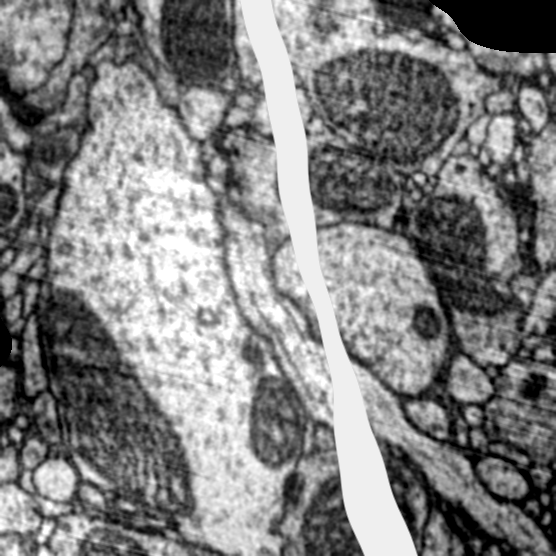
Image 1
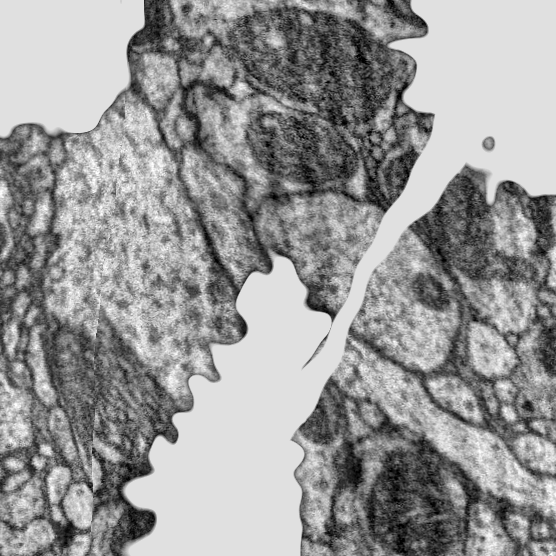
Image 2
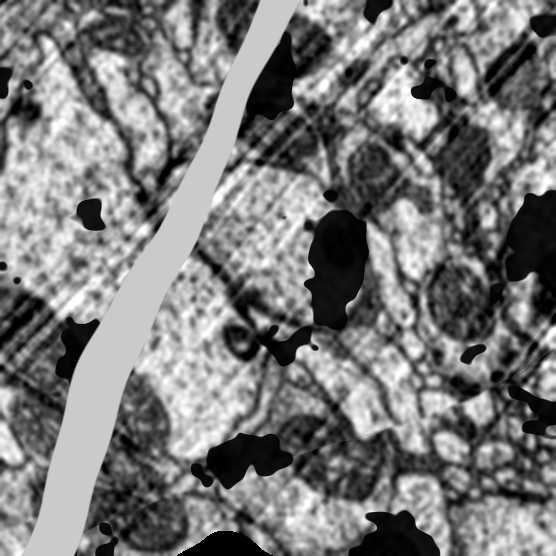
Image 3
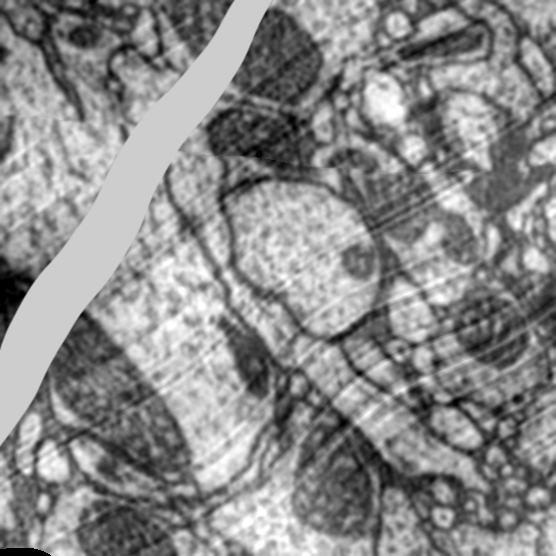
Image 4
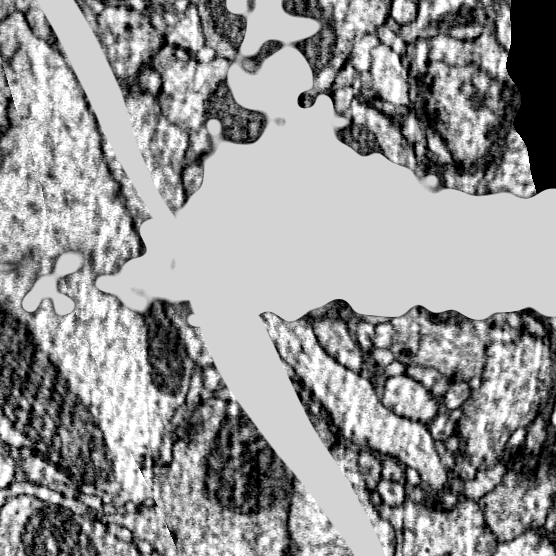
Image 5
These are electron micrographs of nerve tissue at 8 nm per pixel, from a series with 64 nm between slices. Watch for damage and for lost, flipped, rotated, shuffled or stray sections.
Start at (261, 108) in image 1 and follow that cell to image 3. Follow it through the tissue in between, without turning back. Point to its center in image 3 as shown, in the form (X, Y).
(178, 20)

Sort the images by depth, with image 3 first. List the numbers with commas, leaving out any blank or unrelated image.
3, 4, 5, 2, 1

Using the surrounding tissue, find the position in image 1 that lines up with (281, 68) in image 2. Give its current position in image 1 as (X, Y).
(353, 108)

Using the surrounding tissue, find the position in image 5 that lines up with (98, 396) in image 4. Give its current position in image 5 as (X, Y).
(37, 407)

